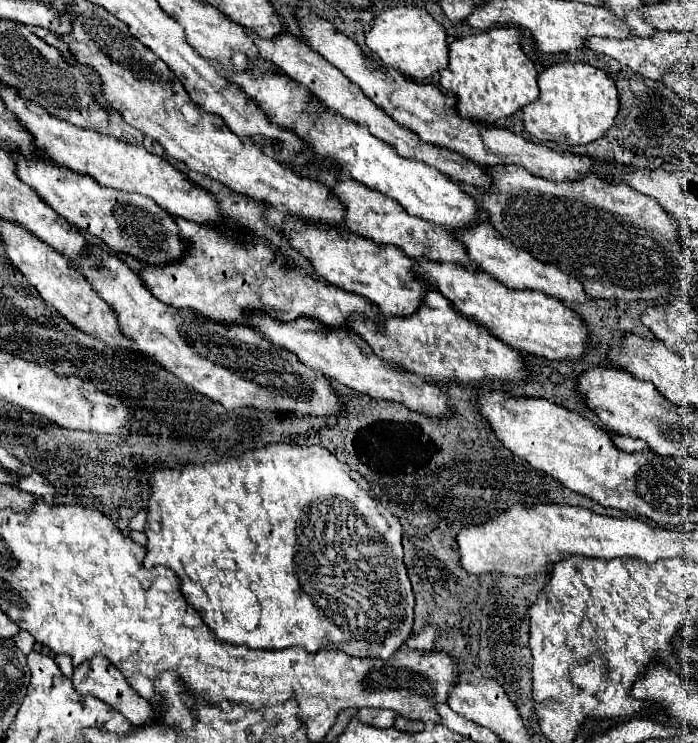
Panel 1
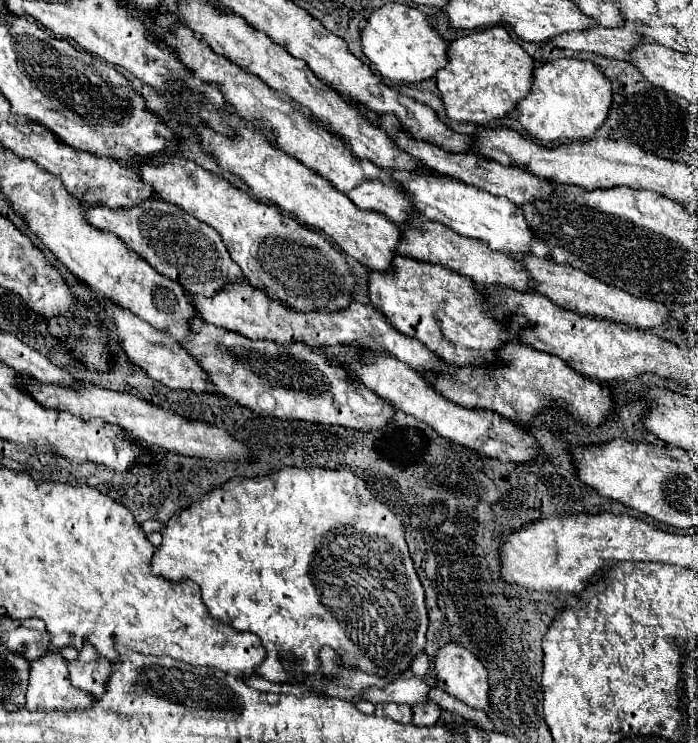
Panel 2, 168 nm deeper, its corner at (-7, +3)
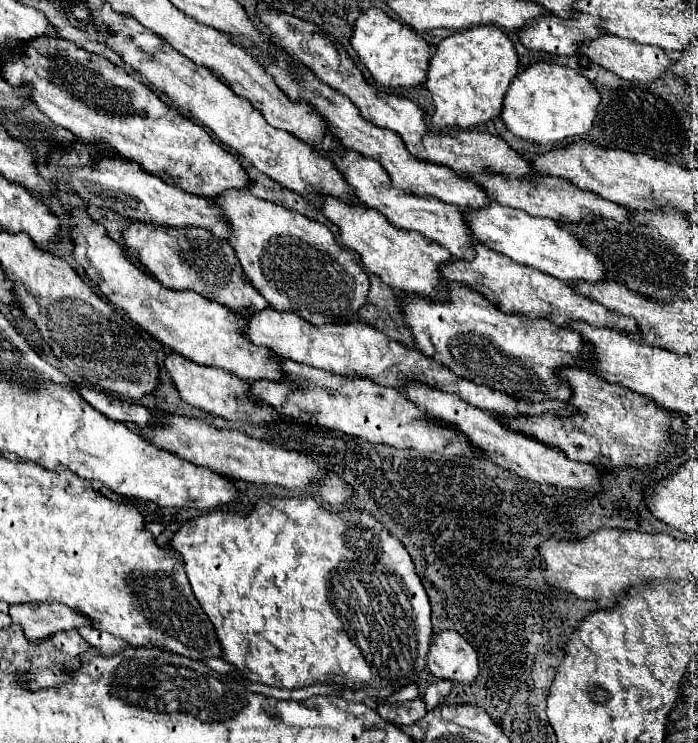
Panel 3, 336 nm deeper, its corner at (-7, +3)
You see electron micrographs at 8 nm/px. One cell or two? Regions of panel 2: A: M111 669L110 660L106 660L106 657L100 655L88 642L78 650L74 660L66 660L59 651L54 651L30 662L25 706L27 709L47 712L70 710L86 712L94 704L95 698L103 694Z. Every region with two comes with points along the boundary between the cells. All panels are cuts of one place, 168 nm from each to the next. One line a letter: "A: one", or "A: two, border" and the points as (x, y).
A: two, border (67, 660), (66, 668), (69, 682), (95, 697)

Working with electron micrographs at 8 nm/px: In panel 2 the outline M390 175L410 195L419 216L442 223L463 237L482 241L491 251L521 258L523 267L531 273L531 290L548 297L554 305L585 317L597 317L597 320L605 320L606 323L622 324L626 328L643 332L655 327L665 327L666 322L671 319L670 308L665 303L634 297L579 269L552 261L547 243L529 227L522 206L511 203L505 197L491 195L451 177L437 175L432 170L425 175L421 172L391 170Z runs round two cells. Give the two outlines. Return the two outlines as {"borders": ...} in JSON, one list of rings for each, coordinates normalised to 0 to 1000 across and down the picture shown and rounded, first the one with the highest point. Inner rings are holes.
{"borders":[[[[560,229],[559,236],[587,262],[600,291],[633,300],[663,319],[691,324],[703,338],[715,338],[742,347],[752,343],[789,347],[784,327],[769,319],[758,306],[748,277],[732,273],[723,265],[703,262],[698,257],[666,249],[646,238],[626,236],[619,229],[609,236],[603,231]]],[[[752,343],[746,349],[749,359],[761,367],[761,390],[785,400],[794,410],[805,416],[822,419],[838,427],[855,427],[855,431],[867,431],[868,435],[891,436],[897,441],[921,447],[938,440],[953,440],[954,433],[961,429],[960,415],[953,408],[908,400],[881,384],[872,384],[830,362],[795,354],[791,347]]]]}

